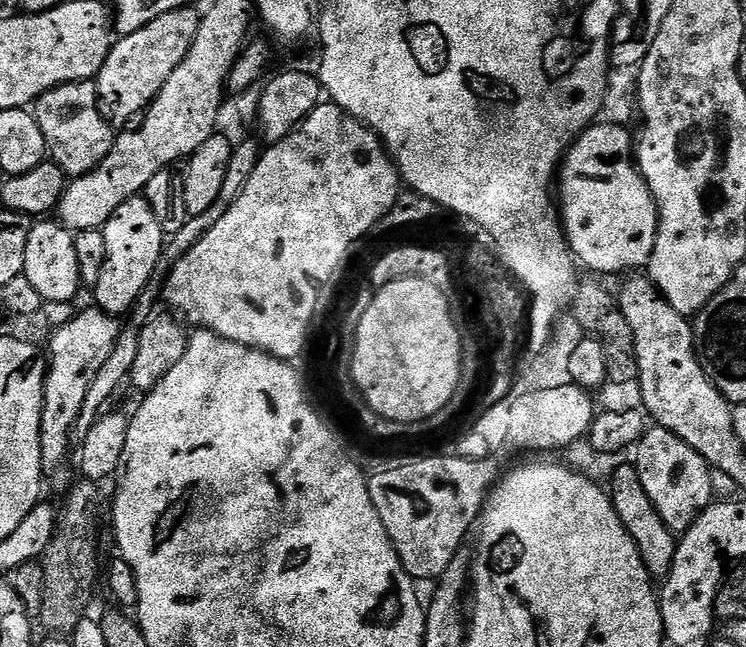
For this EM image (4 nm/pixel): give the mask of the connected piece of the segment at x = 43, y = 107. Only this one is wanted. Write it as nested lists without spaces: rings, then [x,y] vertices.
[[[92,80],[63,84],[42,94],[34,105],[34,115],[46,138],[48,156],[68,178],[92,172],[100,165],[102,158],[110,154],[116,141],[117,133],[106,119],[100,101],[96,99],[96,86]]]

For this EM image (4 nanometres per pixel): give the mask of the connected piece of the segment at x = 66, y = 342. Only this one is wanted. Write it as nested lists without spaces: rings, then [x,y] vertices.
[[[90,308],[66,321],[50,338],[46,347],[46,373],[39,446],[45,479],[59,492],[65,493],[74,482],[68,470],[68,454],[72,449],[72,429],[81,414],[86,394],[100,368],[112,354],[121,331],[119,321],[97,308]]]

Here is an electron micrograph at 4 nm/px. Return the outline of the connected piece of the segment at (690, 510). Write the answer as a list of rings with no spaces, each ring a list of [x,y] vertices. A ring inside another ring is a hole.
[[[659,426],[649,427],[645,431],[639,444],[635,445],[635,452],[634,463],[642,482],[642,490],[650,494],[654,510],[658,510],[668,529],[682,534],[713,503],[712,468],[695,450],[686,446],[682,438]]]

